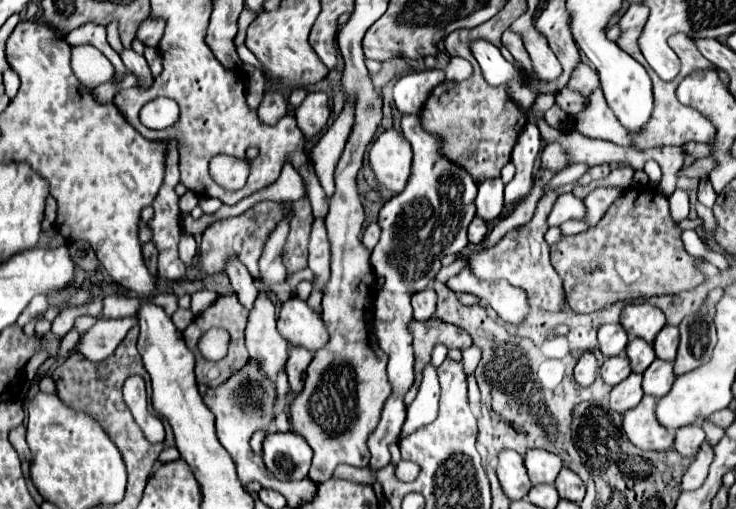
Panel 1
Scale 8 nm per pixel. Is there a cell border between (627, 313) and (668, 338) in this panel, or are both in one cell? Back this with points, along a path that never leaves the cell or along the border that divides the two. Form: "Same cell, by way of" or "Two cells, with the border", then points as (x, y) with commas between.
Two cells, with the border (653, 343), (656, 339), (656, 336), (658, 335), (658, 332), (661, 332), (662, 328), (664, 328), (664, 326), (667, 325)

